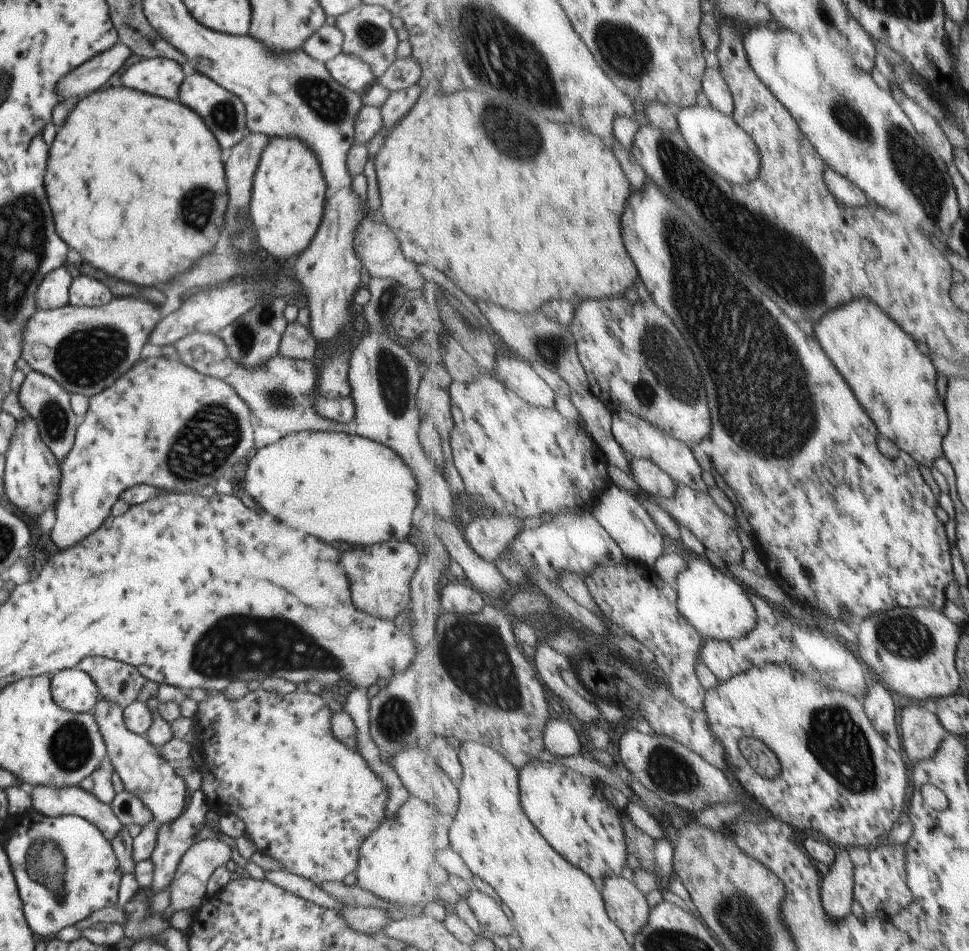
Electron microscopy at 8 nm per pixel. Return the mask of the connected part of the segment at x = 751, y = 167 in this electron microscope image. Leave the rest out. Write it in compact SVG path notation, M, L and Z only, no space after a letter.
M713 105L683 107L678 114L680 131L695 154L717 174L736 185L754 183L762 172L762 154L754 137L734 119Z

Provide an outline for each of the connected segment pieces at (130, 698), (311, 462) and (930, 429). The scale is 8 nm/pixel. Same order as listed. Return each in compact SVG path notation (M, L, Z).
M85 657L76 666L96 684L98 700L105 699L122 708L135 701L146 682L131 665L105 657Z
M299 431L258 448L246 464L243 490L265 516L271 516L285 530L295 530L303 542L322 540L369 546L414 536L418 484L412 470L384 444L349 432Z
M857 297L827 312L814 331L823 350L835 360L843 376L847 376L851 388L855 388L855 396L859 396L867 412L875 416L883 436L914 456L920 466L935 466L936 460L943 456L949 416L937 392L937 370L919 350L913 336L867 297Z

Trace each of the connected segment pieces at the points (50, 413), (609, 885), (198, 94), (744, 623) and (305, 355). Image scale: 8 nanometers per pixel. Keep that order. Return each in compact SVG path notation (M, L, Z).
M29 371L20 384L18 401L23 414L28 415L36 424L43 444L56 456L57 462L71 450L77 428L77 416L69 407L68 392L65 392L52 378L39 371Z
M607 877L600 883L609 916L623 932L639 935L650 919L649 902L632 877Z
M193 71L187 72L187 76L179 85L177 101L201 117L201 120L215 137L221 150L231 148L234 144L243 140L250 132L246 125L244 104L232 92L221 88L204 74Z
M682 545L676 549L684 552L688 560L688 569L679 575L676 589L679 610L691 624L694 624L704 636L704 640L732 641L746 637L758 626L758 610L748 595L745 586L719 572L709 561L687 551Z
M296 320L285 325L278 353L290 359L307 360L312 359L315 354L316 344L310 332L302 327Z

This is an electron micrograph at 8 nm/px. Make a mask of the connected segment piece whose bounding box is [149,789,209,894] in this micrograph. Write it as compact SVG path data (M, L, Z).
M198 789L194 791L189 804L187 804L187 808L182 810L181 814L177 818L174 818L171 822L163 823L162 825L157 826L156 841L149 858L154 868L150 887L154 894L157 891L170 886L170 882L174 877L181 857L194 843L196 831L202 826L205 812L207 812L208 809L209 808L204 801L204 794Z

